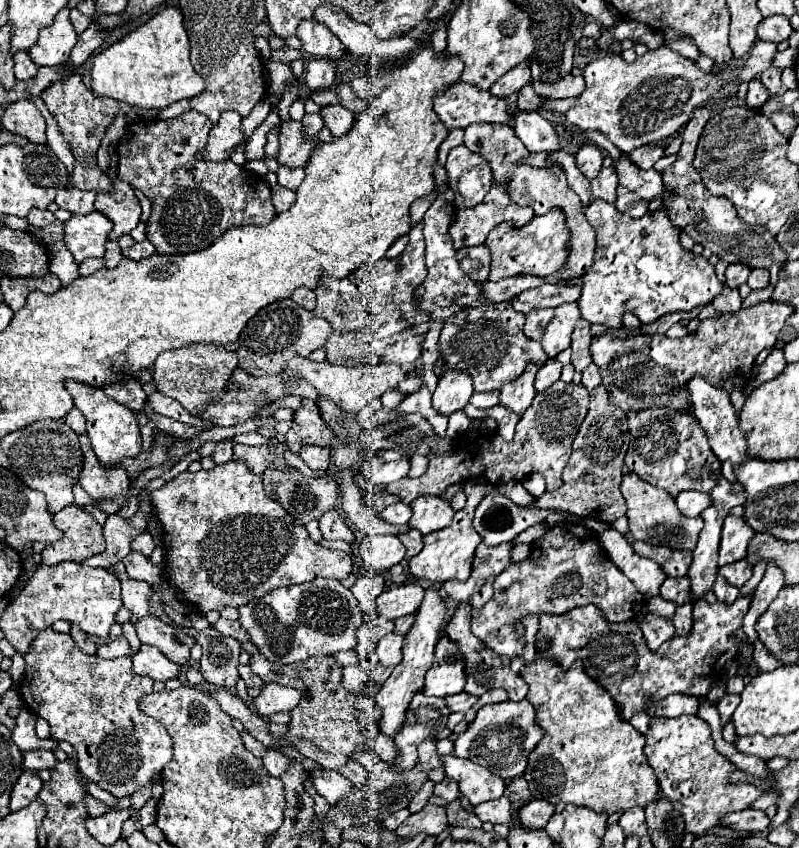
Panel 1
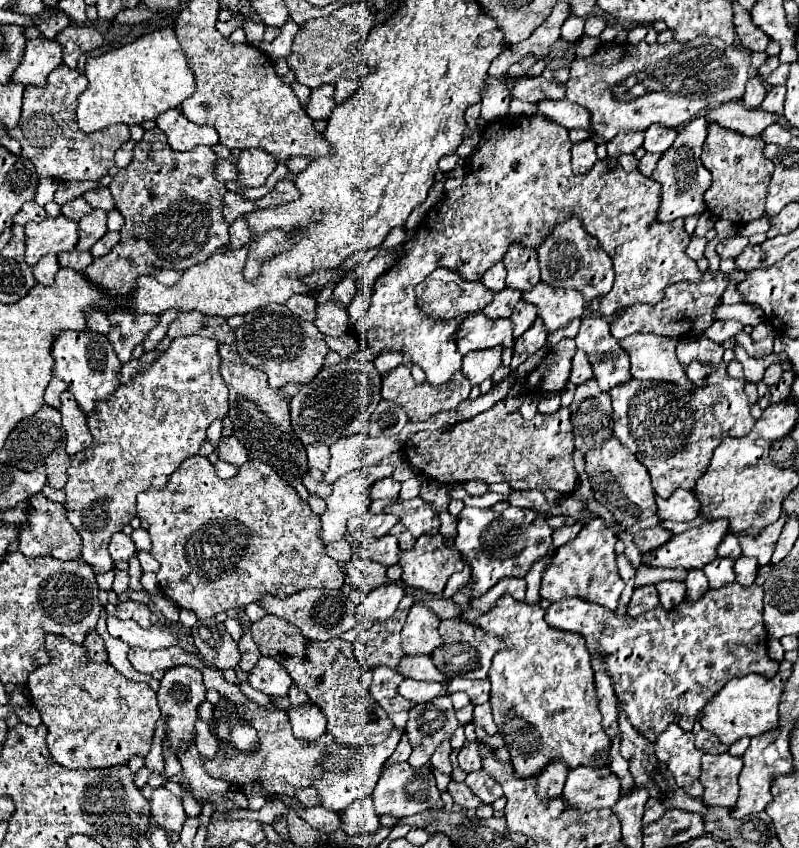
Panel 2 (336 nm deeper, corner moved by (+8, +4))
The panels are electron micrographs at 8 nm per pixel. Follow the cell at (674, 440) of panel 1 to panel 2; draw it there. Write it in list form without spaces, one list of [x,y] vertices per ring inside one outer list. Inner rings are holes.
[[[693,360],[689,366],[685,366],[685,372],[693,384],[691,390],[683,390],[673,382],[633,380],[633,382],[627,382],[625,386],[615,386],[609,392],[613,400],[613,420],[615,420],[613,434],[649,470],[653,488],[661,498],[669,498],[677,488],[693,490],[697,478],[701,478],[701,474],[705,474],[705,470],[709,468],[713,450],[721,442],[721,438],[747,436],[755,426],[755,418],[749,412],[751,408],[745,394],[745,380],[731,378],[727,374],[727,362],[709,366],[699,360]]]

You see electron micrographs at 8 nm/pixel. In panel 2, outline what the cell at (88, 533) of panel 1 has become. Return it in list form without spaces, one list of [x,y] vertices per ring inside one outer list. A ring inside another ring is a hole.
[[[35,494],[27,500],[27,522],[21,524],[18,538],[18,551],[25,554],[27,558],[35,556],[51,556],[57,560],[79,560],[83,542],[77,534],[77,530],[67,522],[63,504],[47,500],[43,494]]]

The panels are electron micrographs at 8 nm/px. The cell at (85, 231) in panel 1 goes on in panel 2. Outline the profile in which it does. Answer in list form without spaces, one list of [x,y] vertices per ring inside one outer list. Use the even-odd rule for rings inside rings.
[[[59,214],[57,218],[45,218],[39,224],[25,226],[25,262],[37,264],[41,256],[53,252],[69,252],[77,244],[77,222]]]

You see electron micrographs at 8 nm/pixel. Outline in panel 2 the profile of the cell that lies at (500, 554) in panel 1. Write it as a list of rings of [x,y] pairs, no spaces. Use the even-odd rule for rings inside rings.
[[[509,506],[503,512],[493,512],[491,508],[463,508],[457,532],[457,550],[461,550],[473,566],[473,596],[479,598],[505,576],[525,578],[529,568],[549,554],[555,528],[533,510]]]

